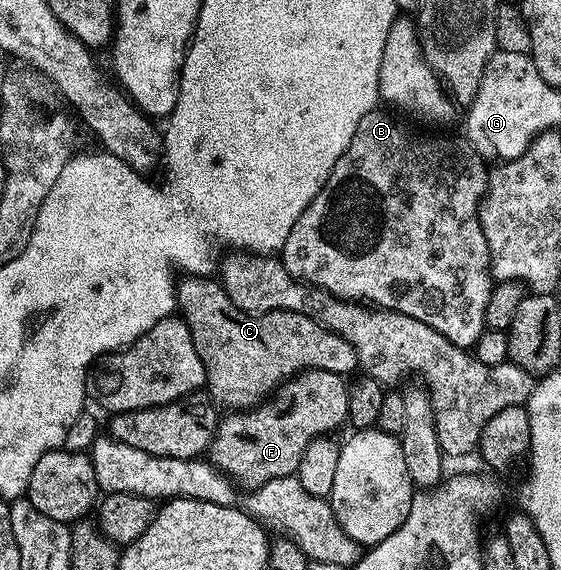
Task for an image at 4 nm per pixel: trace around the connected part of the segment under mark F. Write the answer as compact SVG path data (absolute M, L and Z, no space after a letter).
M310 367L308 371L299 371L292 379L285 380L276 391L272 392L256 407L237 409L220 420L213 444L207 452L208 462L218 471L229 477L238 488L256 489L267 485L267 481L275 481L275 477L295 475L299 469L299 461L303 461L303 449L311 445L311 441L333 433L336 427L345 427L347 413L347 393L349 383L346 376L331 373L327 369Z

